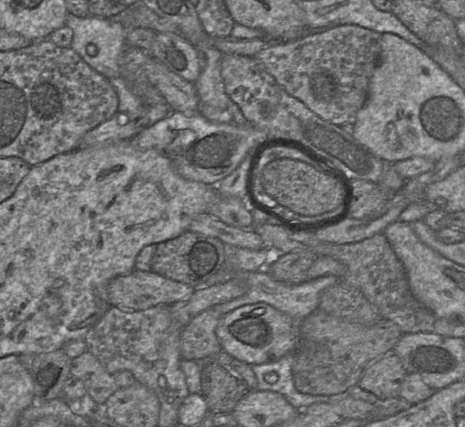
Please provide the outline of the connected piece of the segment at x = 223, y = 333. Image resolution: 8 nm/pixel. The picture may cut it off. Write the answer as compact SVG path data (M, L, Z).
M258 302L244 305L223 315L216 328L216 336L222 350L232 357L249 365L264 364L277 361L286 354L294 353L300 339L301 323L267 303Z

